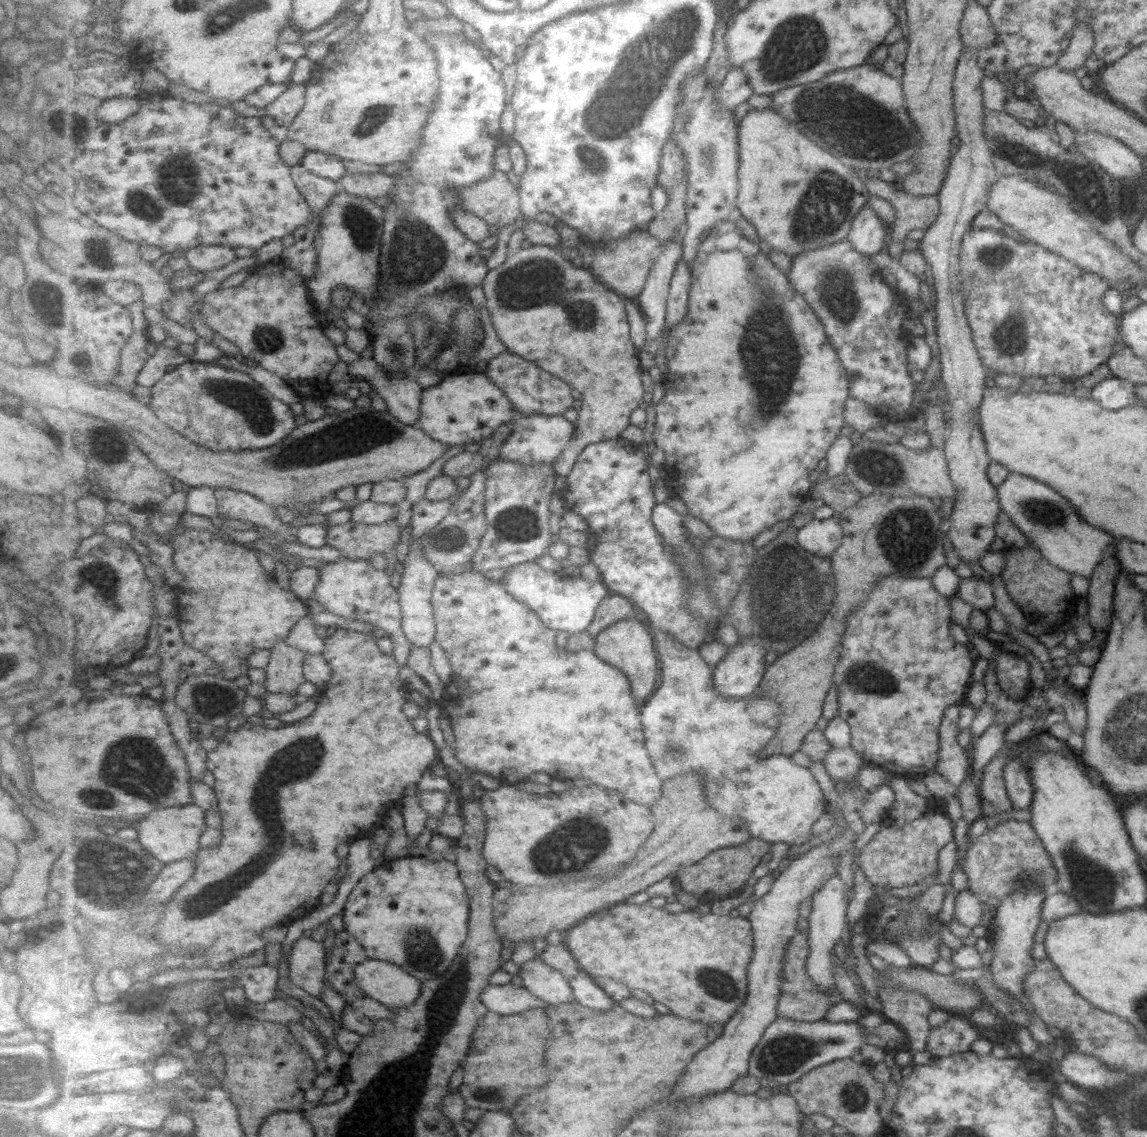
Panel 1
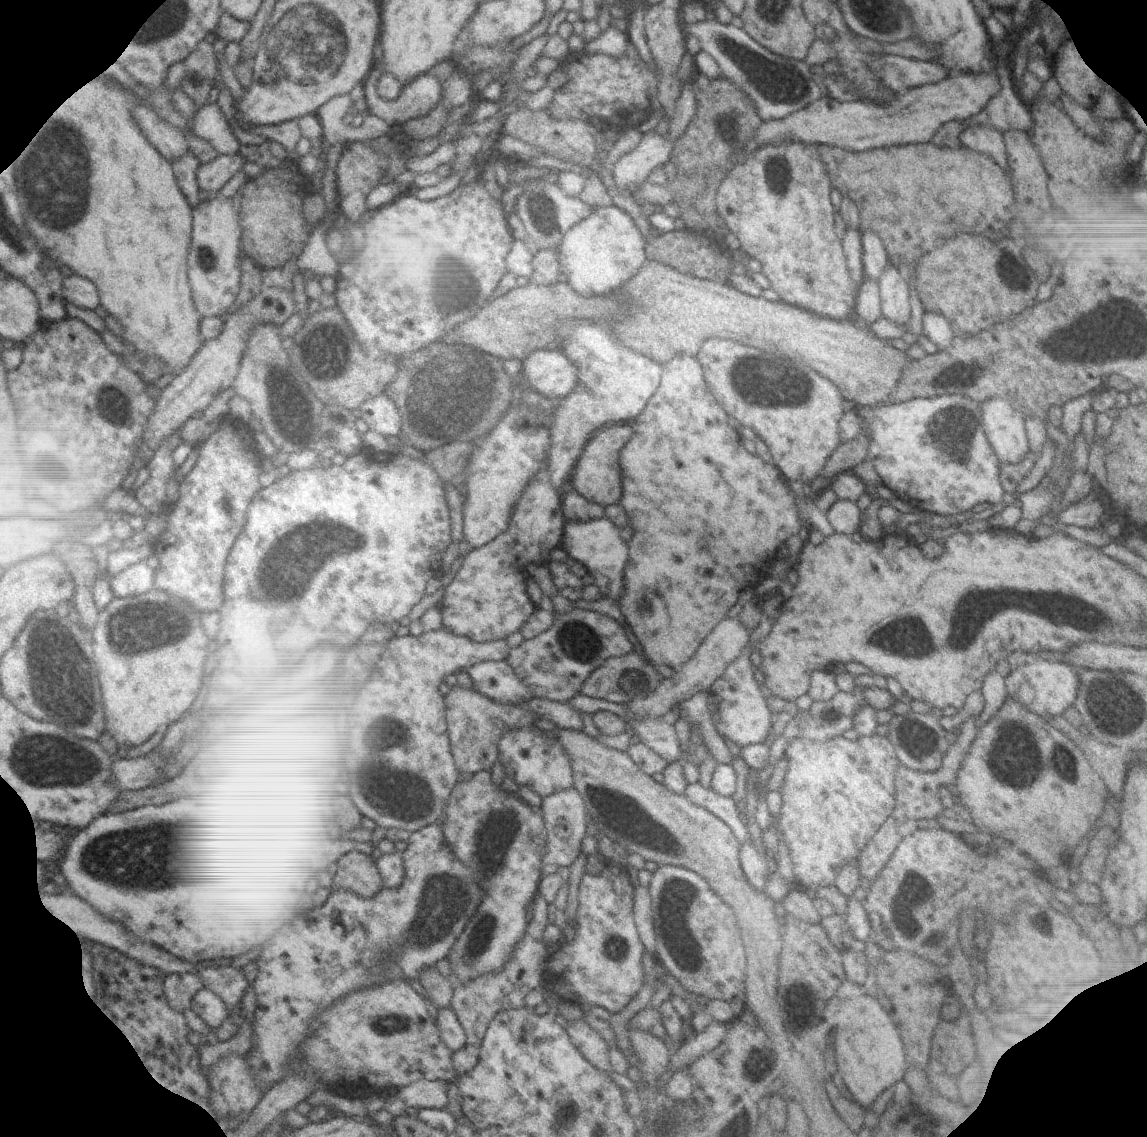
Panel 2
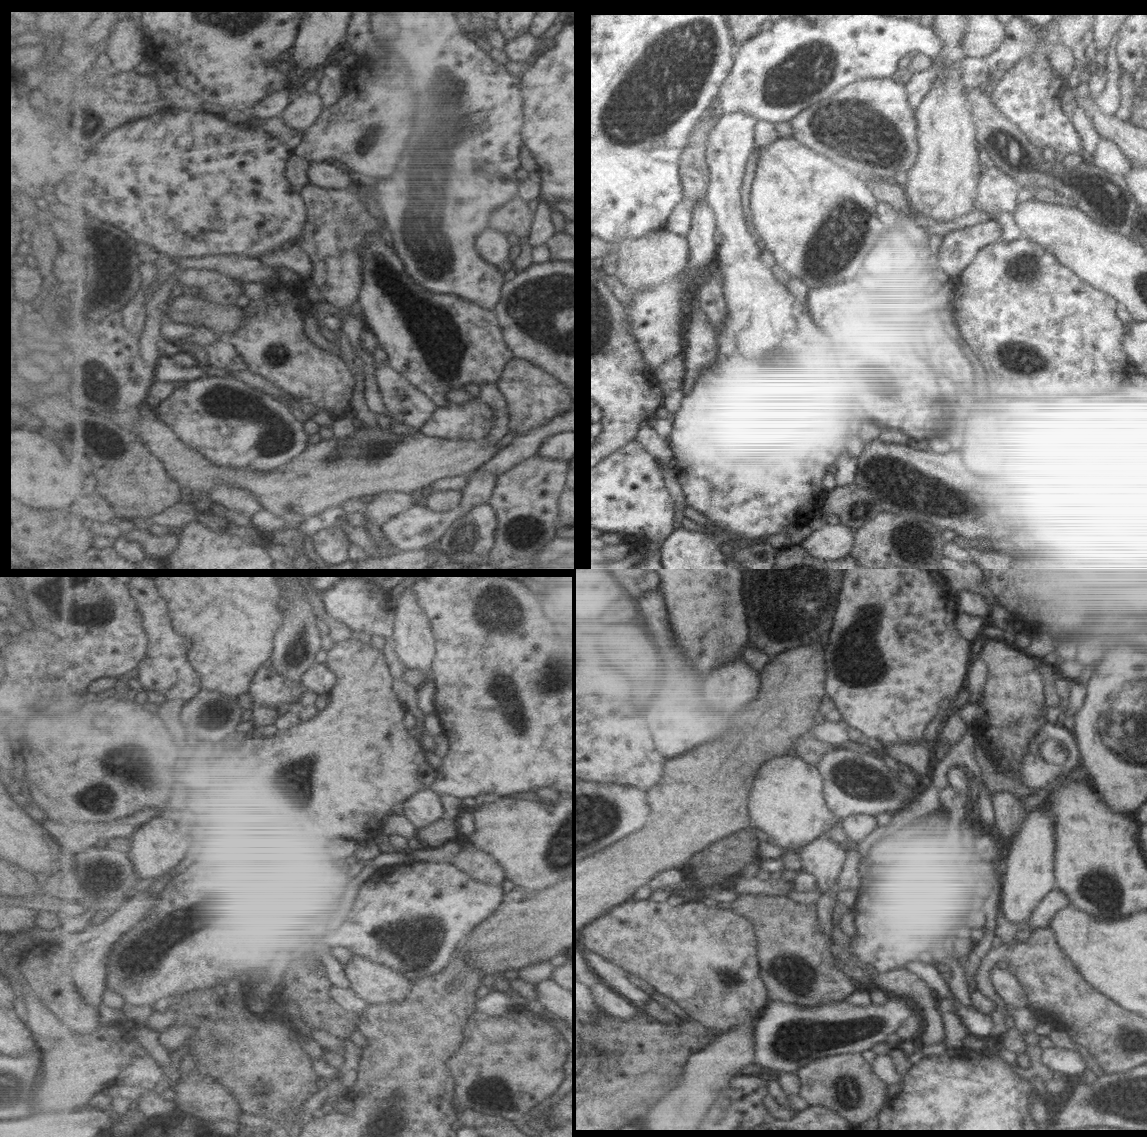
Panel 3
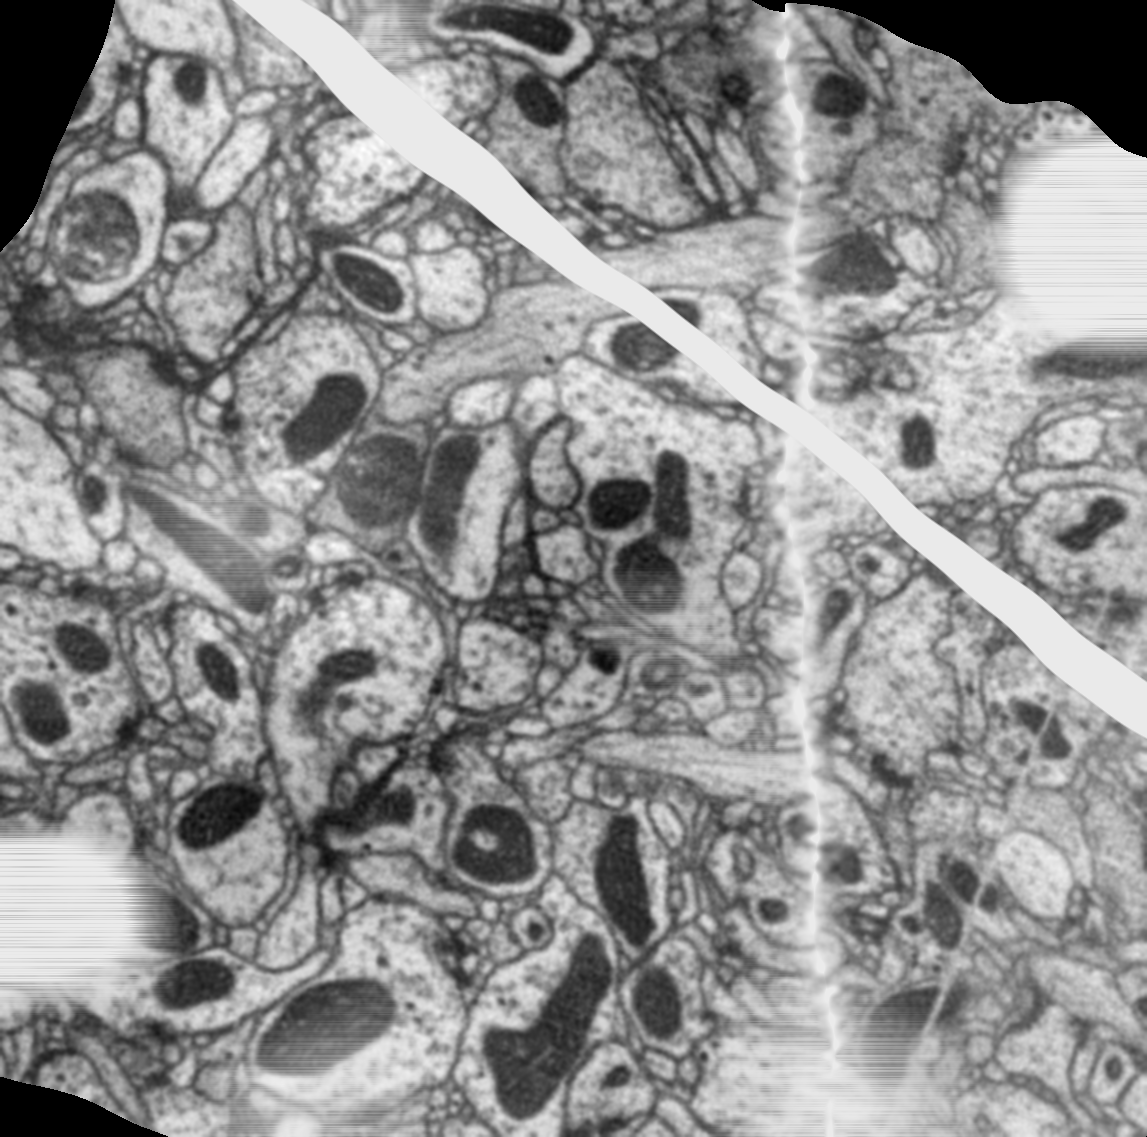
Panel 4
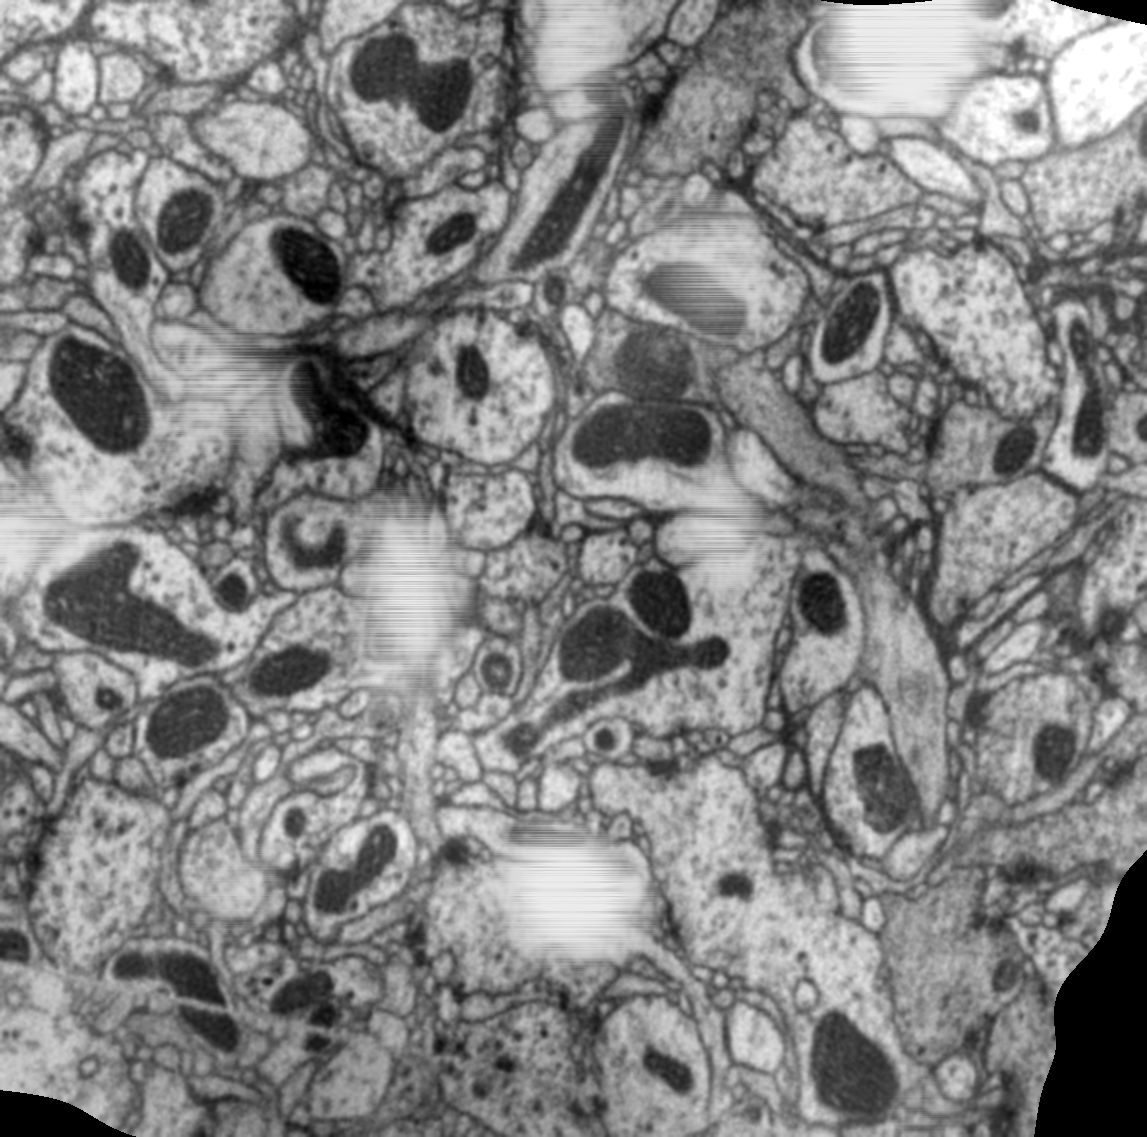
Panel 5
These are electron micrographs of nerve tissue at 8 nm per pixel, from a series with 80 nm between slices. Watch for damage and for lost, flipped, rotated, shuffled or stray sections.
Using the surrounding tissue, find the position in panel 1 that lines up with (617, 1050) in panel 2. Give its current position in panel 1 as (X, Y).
(191, 273)

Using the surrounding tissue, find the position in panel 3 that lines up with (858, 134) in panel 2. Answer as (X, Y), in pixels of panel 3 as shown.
(700, 1066)

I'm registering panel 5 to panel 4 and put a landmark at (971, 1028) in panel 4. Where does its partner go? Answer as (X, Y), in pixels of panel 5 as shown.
(184, 1041)

